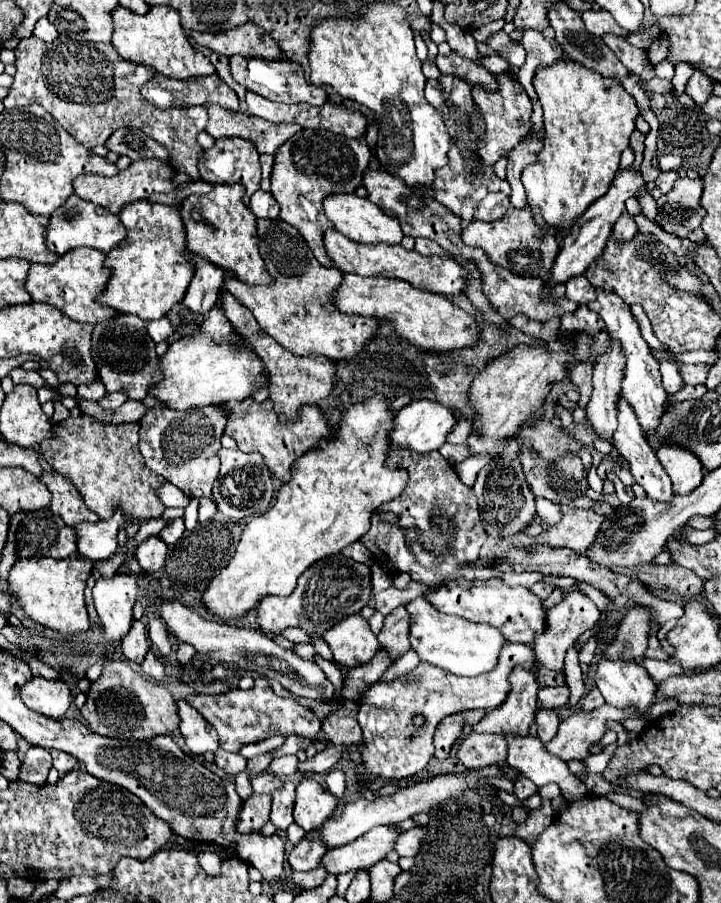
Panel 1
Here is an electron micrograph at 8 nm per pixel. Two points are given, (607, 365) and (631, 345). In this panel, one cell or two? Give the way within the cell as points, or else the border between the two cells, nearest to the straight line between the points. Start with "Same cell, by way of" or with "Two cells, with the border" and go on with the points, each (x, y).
Two cells, with the border (607, 332), (610, 332), (611, 336), (619, 341), (623, 356), (626, 356), (627, 359), (626, 368), (623, 370), (621, 396)

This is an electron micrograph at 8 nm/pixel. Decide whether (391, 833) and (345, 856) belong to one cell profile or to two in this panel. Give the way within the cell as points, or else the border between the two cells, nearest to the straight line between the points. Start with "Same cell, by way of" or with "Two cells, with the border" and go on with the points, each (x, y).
Same cell, by way of (369, 845)

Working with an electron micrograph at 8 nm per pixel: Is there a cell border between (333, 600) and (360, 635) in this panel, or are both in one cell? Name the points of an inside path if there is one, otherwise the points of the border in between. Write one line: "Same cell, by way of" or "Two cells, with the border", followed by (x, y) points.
Two cells, with the border (322, 635), (328, 629), (333, 629), (334, 625), (337, 625), (340, 621), (346, 620), (346, 617), (350, 617), (350, 615), (360, 614)

